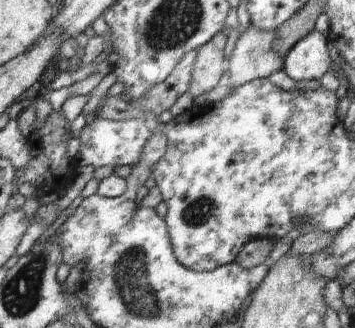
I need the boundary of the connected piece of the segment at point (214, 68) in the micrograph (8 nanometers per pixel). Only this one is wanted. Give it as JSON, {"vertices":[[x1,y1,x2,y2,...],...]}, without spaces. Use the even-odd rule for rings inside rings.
{"vertices":[[219,32,215,38,200,47,189,91,193,97,206,93,221,83,225,61,222,49,226,43,225,39,226,36]]}

